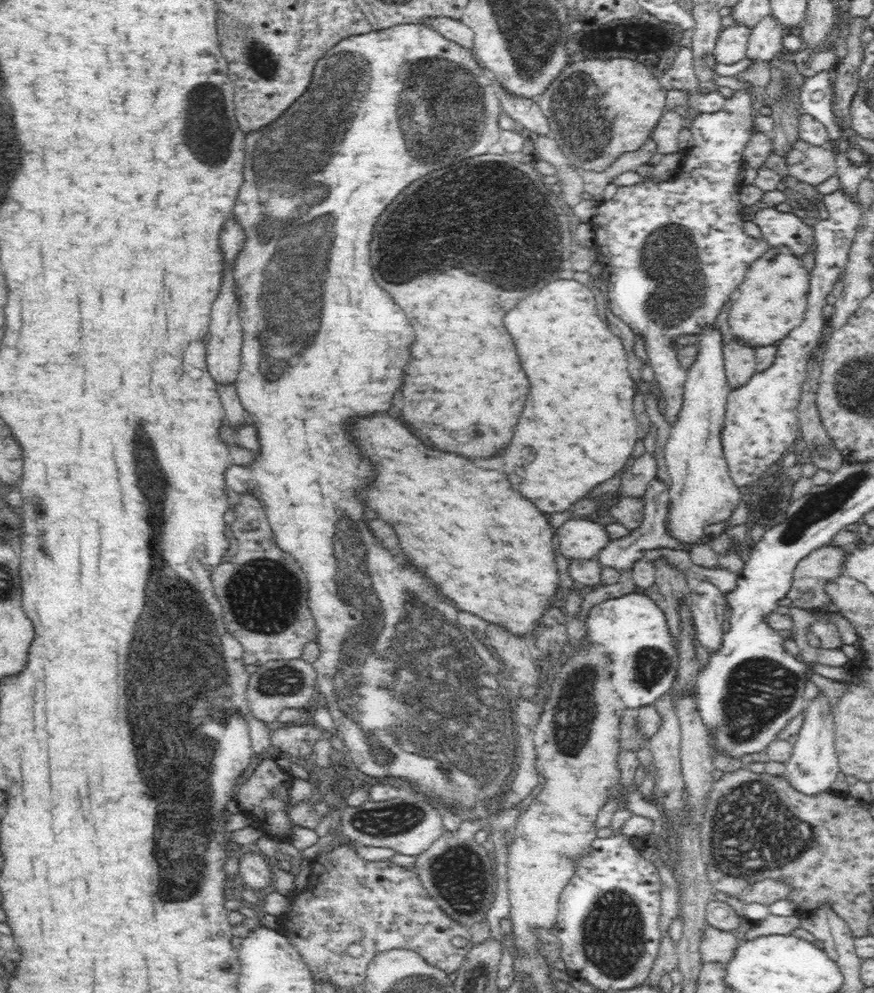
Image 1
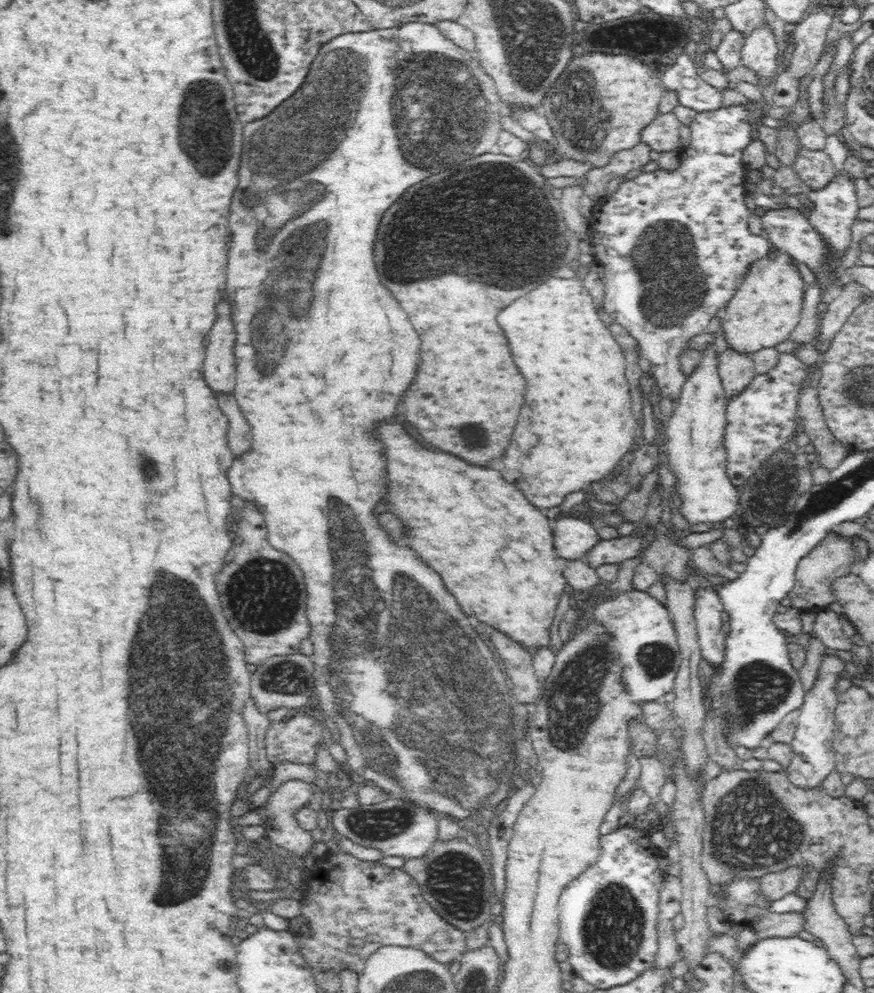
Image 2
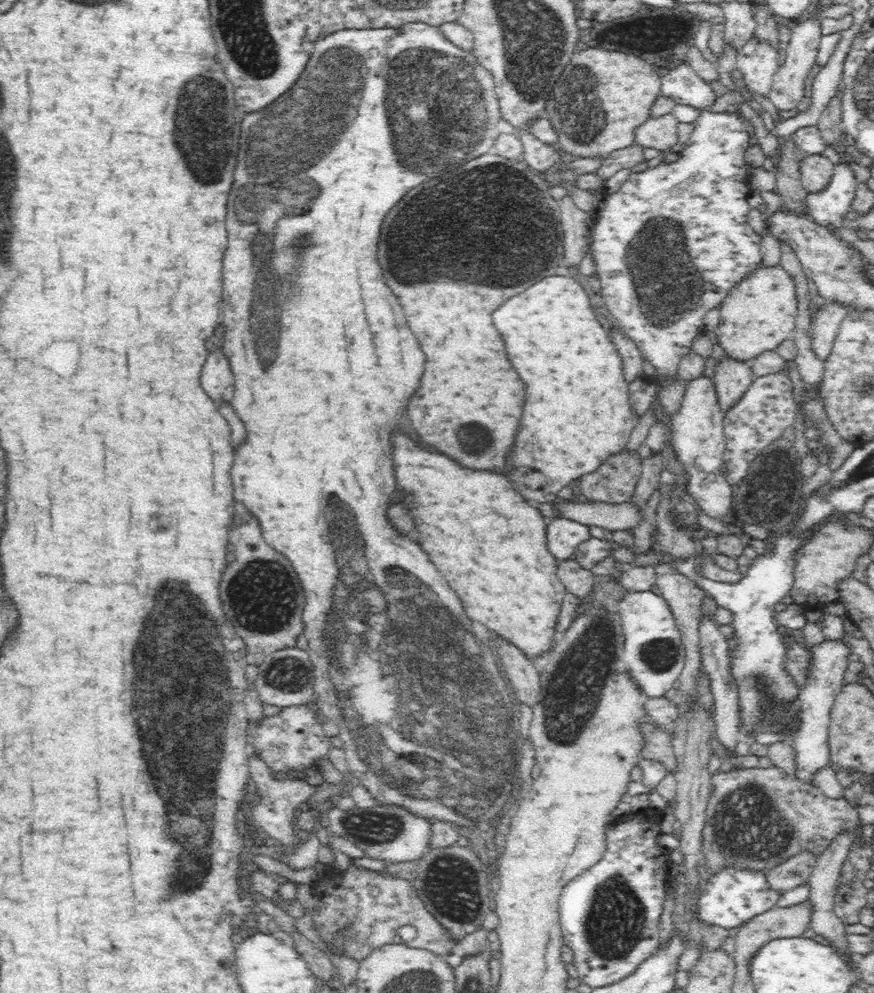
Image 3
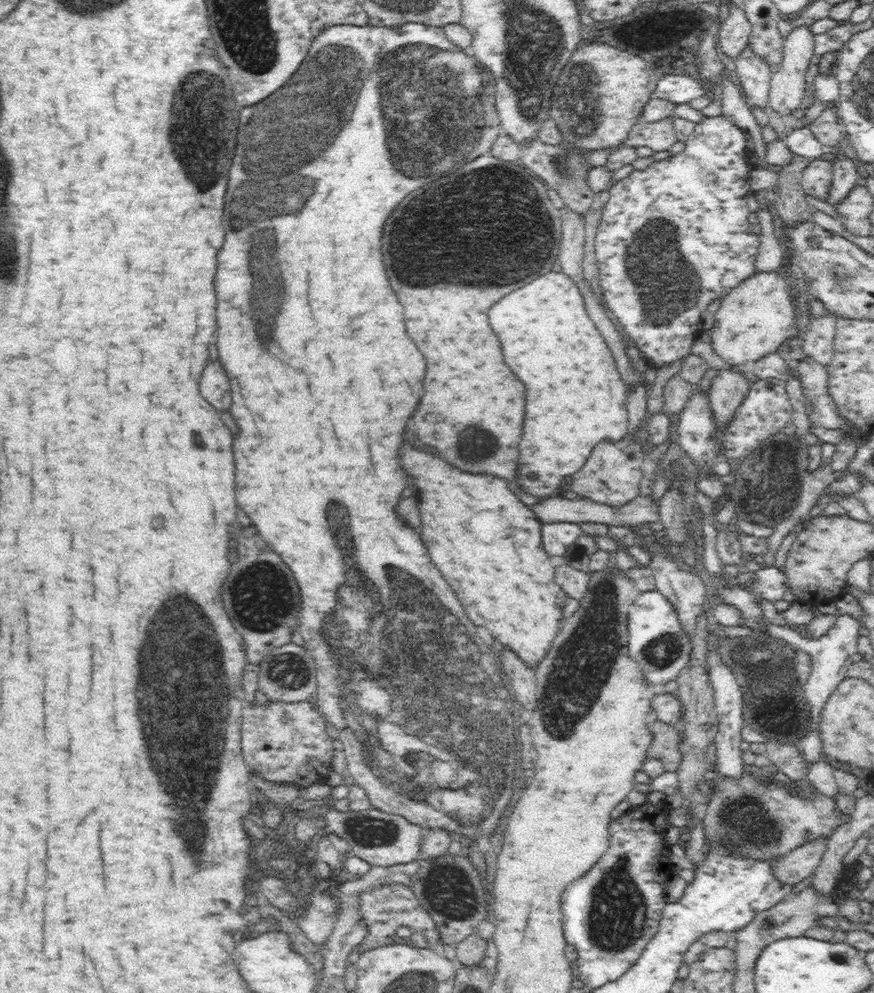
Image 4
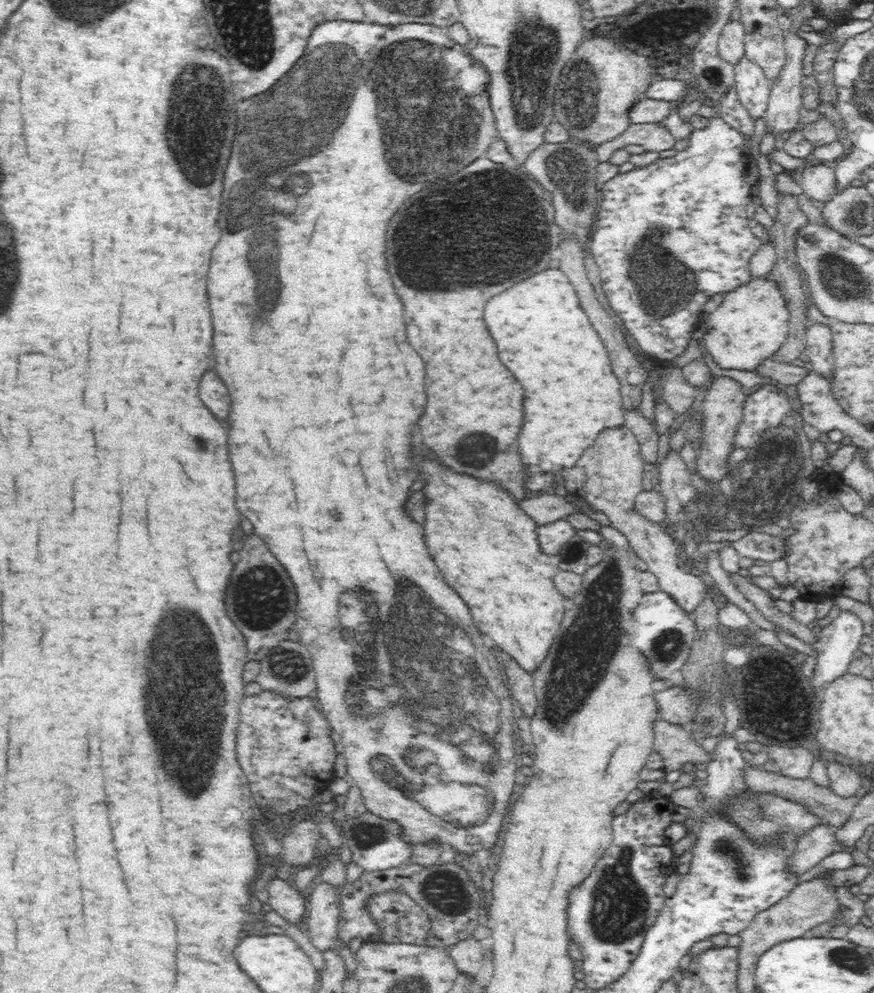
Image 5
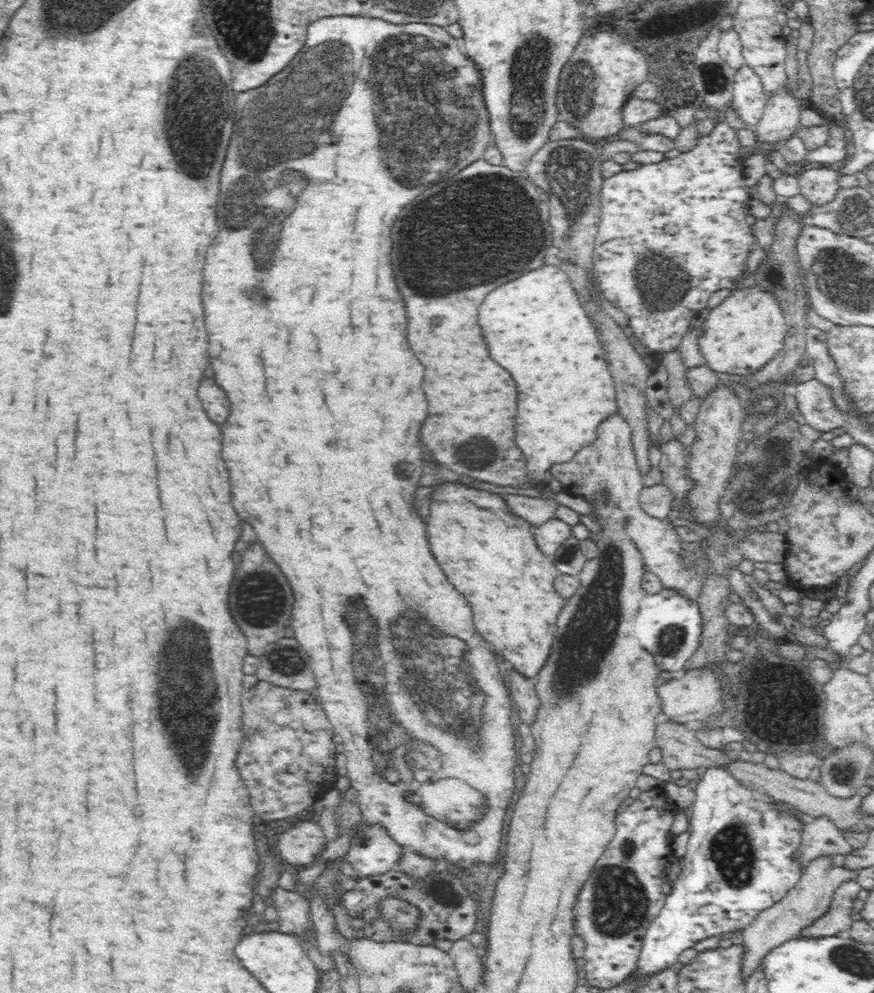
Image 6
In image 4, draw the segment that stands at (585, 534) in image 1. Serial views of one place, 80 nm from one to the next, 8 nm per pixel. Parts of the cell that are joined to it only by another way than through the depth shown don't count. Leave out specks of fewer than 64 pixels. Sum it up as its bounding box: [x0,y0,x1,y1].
[541,522,583,556]

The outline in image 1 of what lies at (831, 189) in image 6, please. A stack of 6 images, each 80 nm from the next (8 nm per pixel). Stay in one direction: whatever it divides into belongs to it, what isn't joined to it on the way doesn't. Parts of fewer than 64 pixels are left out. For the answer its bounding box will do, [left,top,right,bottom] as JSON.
[783,139,836,186]

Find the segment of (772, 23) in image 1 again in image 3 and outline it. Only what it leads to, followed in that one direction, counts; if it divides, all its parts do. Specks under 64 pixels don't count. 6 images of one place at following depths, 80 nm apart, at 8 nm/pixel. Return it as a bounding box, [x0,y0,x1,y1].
[736,35,779,96]

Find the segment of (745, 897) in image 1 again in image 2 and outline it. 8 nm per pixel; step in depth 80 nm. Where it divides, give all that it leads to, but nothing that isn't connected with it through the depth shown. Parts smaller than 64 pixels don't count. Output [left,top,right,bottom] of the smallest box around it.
[759,865,804,902]

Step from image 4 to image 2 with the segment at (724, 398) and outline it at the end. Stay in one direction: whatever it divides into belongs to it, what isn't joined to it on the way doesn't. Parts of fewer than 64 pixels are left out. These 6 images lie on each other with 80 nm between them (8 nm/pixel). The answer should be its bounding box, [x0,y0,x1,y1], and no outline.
[717,348,757,398]

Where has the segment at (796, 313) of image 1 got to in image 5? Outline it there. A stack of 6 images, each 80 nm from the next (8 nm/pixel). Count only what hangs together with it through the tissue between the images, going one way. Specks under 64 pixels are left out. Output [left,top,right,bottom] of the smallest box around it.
[703,277,790,371]

